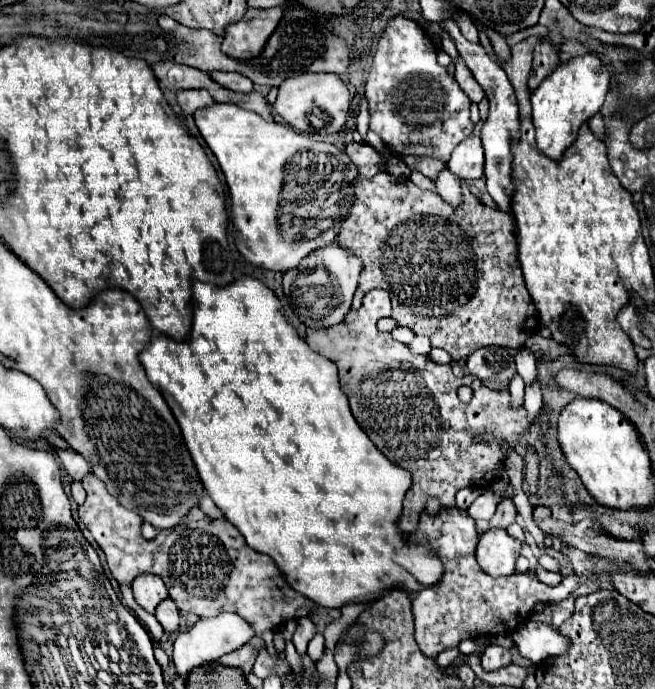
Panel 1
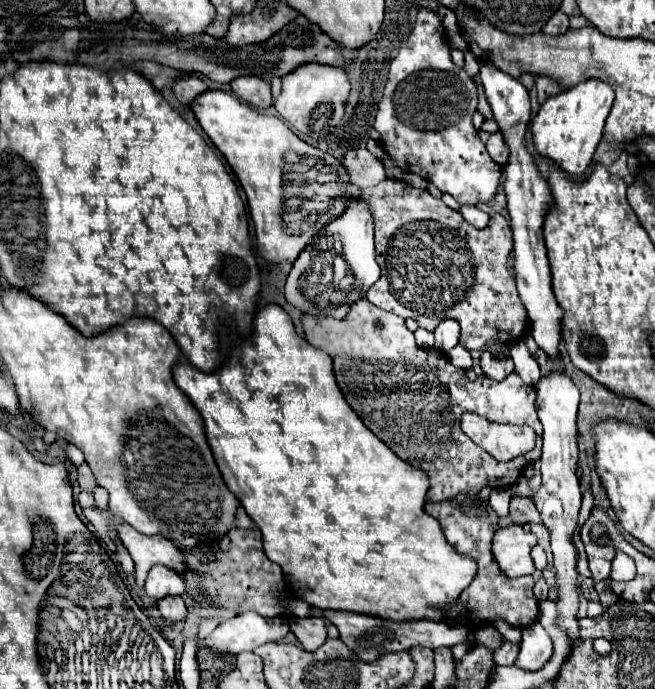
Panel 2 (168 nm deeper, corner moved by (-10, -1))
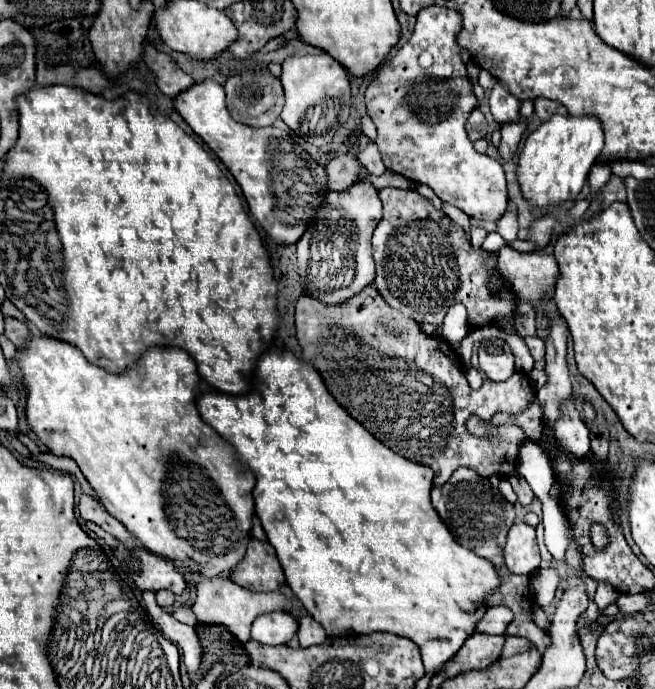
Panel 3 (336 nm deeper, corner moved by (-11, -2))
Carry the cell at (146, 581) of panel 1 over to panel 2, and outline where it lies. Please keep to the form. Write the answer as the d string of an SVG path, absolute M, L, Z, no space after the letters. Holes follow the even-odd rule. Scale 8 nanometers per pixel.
M155 565L147 575L145 591L153 599L161 599L165 595L181 595L185 591L185 581L173 569L165 565Z

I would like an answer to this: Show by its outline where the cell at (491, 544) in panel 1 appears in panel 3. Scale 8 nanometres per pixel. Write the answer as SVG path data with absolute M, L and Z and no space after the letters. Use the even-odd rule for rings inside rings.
M514 524L504 546L504 560L512 574L534 574L540 566L538 544L534 528L528 524Z

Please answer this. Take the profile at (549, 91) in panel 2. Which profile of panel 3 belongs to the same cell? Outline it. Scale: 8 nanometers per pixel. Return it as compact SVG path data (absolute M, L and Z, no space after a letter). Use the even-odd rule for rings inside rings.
M536 98L536 100L534 100L534 108L536 108L536 114L538 114L540 120L550 118L552 114L568 114L566 108L564 108L560 102L548 100L548 98Z

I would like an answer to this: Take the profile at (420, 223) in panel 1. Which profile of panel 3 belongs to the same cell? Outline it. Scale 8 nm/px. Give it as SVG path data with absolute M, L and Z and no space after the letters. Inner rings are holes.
M382 188L380 200L384 206L384 218L378 222L372 246L374 246L374 262L376 262L376 288L384 302L402 312L404 316L416 322L428 322L432 326L440 326L444 314L452 304L464 304L468 310L468 320L472 328L482 328L498 322L508 322L514 316L516 308L516 294L506 284L500 290L492 290L488 282L494 274L498 274L496 256L478 248L474 250L466 238L462 226L454 224L444 212L436 210L432 202L420 196L416 190L402 190L402 188Z

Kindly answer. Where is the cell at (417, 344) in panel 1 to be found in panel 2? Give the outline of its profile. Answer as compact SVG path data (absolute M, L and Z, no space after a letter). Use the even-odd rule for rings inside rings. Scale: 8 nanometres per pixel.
M443 319L435 333L435 349L449 351L459 343L459 323L455 319Z

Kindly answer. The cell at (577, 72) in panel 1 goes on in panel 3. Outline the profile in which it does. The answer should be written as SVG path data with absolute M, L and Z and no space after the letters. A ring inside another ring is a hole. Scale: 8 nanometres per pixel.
M552 114L552 118L542 122L526 138L524 150L520 154L518 182L524 198L528 198L532 206L546 206L564 200L574 200L582 190L590 168L600 156L602 146L604 146L604 130L598 116Z

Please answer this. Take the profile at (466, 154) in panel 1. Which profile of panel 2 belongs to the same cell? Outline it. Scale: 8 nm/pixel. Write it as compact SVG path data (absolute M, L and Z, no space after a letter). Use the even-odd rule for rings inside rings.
M499 131L491 133L491 137L487 141L487 151L495 163L499 163L499 165L507 163L507 143L503 141L503 135Z

